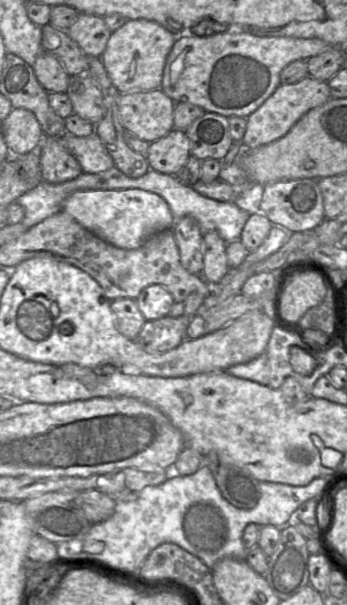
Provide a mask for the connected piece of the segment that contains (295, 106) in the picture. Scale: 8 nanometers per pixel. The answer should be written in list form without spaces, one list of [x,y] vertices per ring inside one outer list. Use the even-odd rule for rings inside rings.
[[[307,76],[297,83],[279,85],[273,94],[246,118],[246,130],[241,144],[245,150],[253,150],[285,136],[297,121],[309,110],[325,104],[331,98],[325,81]]]

